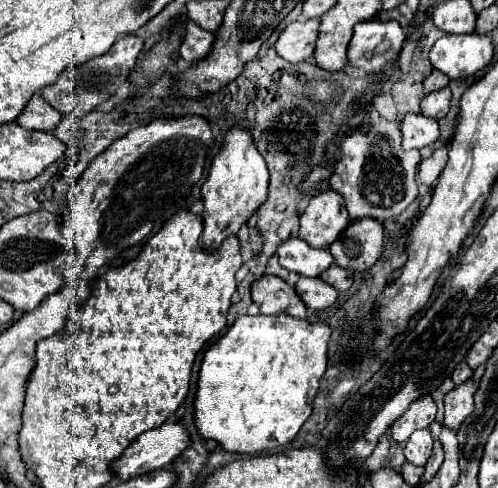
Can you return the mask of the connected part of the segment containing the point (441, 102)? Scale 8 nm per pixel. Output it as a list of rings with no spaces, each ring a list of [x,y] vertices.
[[[449,87],[435,91],[435,93],[427,93],[425,99],[421,101],[421,113],[439,121],[447,115],[449,101],[451,101],[451,89]]]

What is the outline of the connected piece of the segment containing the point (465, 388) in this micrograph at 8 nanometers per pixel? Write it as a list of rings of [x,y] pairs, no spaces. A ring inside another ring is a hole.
[[[477,377],[467,379],[445,395],[445,421],[443,425],[451,431],[459,431],[463,421],[473,413],[473,395],[479,387]]]

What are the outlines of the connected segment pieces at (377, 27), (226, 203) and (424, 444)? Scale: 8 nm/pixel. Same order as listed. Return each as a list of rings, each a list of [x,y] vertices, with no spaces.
[[[363,21],[355,25],[355,33],[353,39],[349,43],[347,49],[347,59],[349,65],[355,69],[365,69],[367,73],[379,73],[383,71],[387,65],[393,65],[399,57],[399,51],[405,43],[405,31],[397,21]]]
[[[233,127],[231,133],[227,133],[225,137],[223,151],[215,155],[209,177],[201,187],[205,205],[201,215],[203,217],[201,243],[205,245],[205,249],[215,253],[229,235],[239,233],[241,225],[245,225],[245,221],[249,221],[249,217],[253,217],[257,209],[267,201],[267,189],[269,189],[269,171],[251,135],[241,127],[239,129]]]
[[[429,429],[415,431],[413,437],[405,445],[405,459],[413,465],[423,467],[427,463],[427,459],[431,457],[431,447],[433,447],[433,437],[431,437]]]

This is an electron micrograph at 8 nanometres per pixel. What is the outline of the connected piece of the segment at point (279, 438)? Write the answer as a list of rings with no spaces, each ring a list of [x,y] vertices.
[[[243,315],[209,347],[199,371],[195,395],[195,425],[205,439],[215,439],[233,453],[261,453],[293,441],[311,415],[311,401],[327,369],[327,345],[333,329],[327,323],[309,323],[291,315]]]

